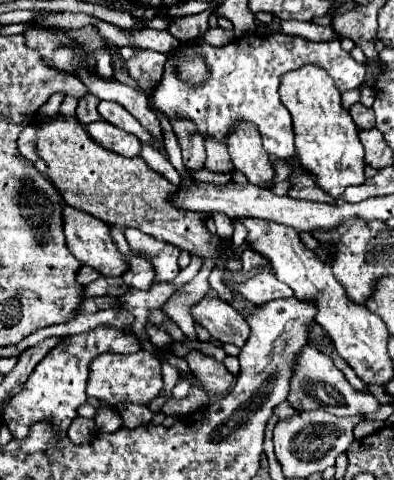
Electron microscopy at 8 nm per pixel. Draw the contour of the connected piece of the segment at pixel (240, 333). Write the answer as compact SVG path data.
M206 295L194 309L192 315L198 323L202 323L212 337L220 339L222 343L232 343L236 347L242 347L248 339L248 323L244 317L230 307L220 297Z

